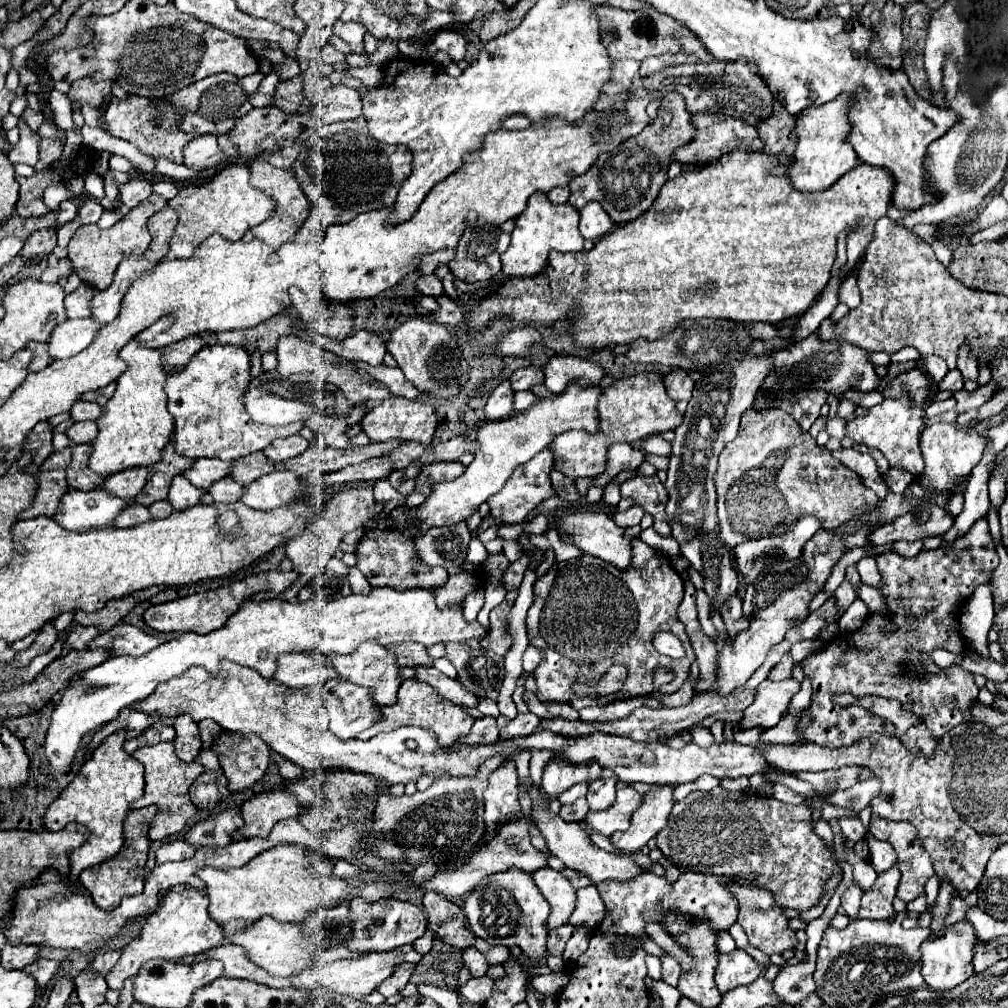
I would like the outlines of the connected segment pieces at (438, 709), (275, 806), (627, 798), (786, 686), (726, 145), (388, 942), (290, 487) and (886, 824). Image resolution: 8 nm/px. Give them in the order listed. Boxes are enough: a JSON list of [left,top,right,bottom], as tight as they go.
[[360,679,474,745],[236,789,300,839],[584,785,644,837],[748,679,800,729],[674,113,762,165],[344,897,428,951],[242,471,302,511],[868,815,934,901]]

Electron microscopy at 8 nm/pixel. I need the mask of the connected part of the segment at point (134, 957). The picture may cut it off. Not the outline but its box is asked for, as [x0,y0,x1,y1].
[106,887,224,991]

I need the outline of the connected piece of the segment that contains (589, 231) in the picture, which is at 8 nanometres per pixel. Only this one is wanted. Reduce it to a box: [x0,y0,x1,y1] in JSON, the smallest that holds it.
[580,201,612,241]

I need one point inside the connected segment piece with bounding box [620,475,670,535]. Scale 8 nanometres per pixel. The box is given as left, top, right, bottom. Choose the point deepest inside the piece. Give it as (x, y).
(647, 492)

